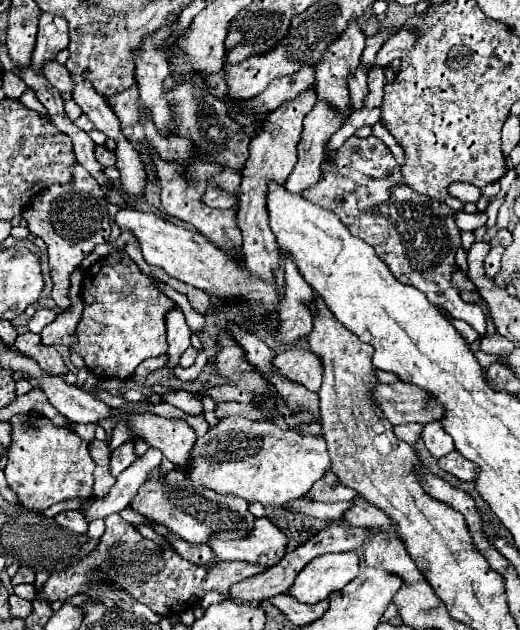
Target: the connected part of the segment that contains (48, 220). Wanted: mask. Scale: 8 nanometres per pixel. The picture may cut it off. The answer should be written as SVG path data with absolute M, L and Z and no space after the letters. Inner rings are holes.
M79 163L71 165L71 175L73 175L71 183L47 187L47 191L41 191L39 197L33 197L23 211L23 219L29 223L31 235L43 239L47 245L49 269L53 281L51 297L61 311L67 311L71 307L69 301L71 273L95 249L95 245L107 243L111 233L107 201L99 183Z

